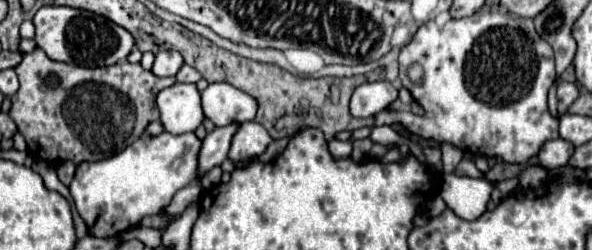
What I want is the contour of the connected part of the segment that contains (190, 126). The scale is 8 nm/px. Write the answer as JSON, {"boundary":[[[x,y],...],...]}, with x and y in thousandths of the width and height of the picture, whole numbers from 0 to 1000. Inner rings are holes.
{"boundary":[[[294,336],[267,376],[267,448],[270,488],[280,528],[287,536],[311,536],[328,528],[341,480],[341,424],[338,424],[338,368],[331,336]]]}

